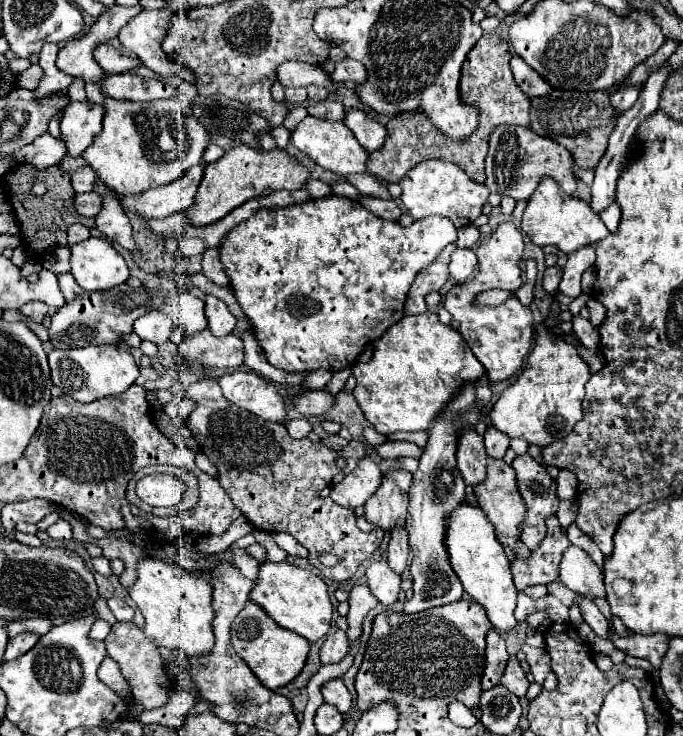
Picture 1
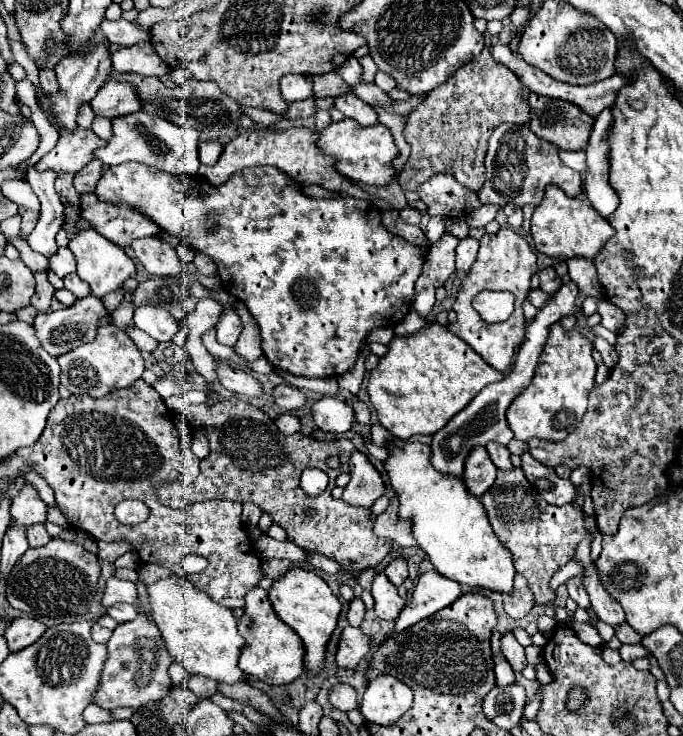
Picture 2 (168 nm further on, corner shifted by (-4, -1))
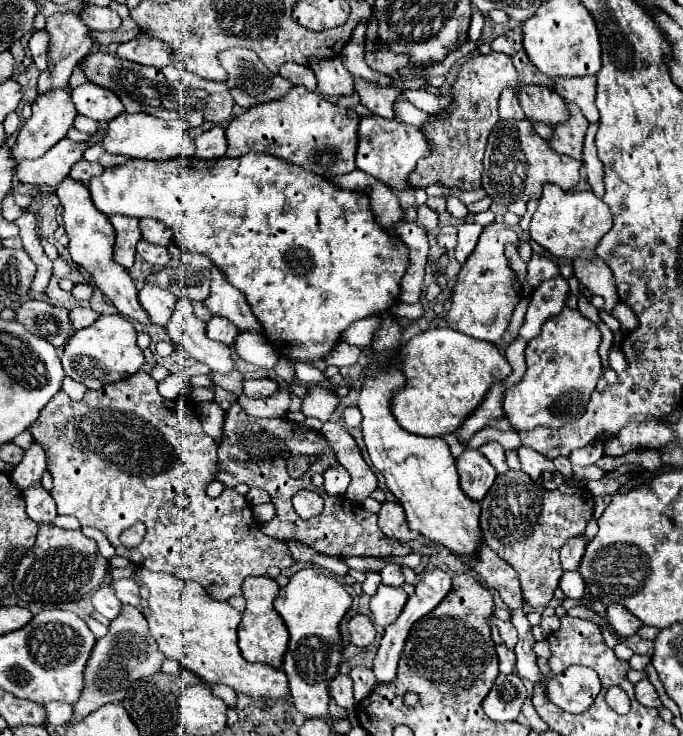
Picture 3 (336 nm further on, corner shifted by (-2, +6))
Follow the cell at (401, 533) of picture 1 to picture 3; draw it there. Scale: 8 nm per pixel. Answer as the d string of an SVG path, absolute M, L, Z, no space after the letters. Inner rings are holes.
M387 564L387 566L381 570L381 582L387 584L387 586L401 586L401 584L405 582L403 572L401 572L401 566L397 566L397 564Z

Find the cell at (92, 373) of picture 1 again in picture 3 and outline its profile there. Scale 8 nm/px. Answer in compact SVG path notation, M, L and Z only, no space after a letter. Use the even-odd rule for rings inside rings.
M121 314L101 316L93 326L75 332L75 336L67 342L61 358L63 370L69 378L81 382L89 390L99 390L101 386L119 382L141 370L141 366L145 364L143 352L139 350L135 338L137 338L135 326L125 316Z

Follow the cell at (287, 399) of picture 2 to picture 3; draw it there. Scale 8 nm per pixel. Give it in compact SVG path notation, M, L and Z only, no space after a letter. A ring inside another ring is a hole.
M259 378L259 380L245 380L243 392L249 398L269 398L279 390L279 382L271 378Z

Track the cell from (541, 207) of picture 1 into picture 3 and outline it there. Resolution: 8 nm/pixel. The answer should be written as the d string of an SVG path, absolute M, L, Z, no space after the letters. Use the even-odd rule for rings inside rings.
M545 184L539 206L531 218L531 238L559 258L593 258L597 242L611 230L609 206L593 192L565 192L557 184Z

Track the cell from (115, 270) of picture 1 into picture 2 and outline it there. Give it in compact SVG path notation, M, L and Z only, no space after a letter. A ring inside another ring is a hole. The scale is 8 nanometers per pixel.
M93 227L89 229L81 229L69 243L71 253L75 255L77 261L77 275L87 281L91 285L91 293L95 297L103 297L111 291L117 291L123 287L125 279L135 275L135 263L127 257L127 253L121 247L115 247L109 239L105 239L99 231L95 231Z

